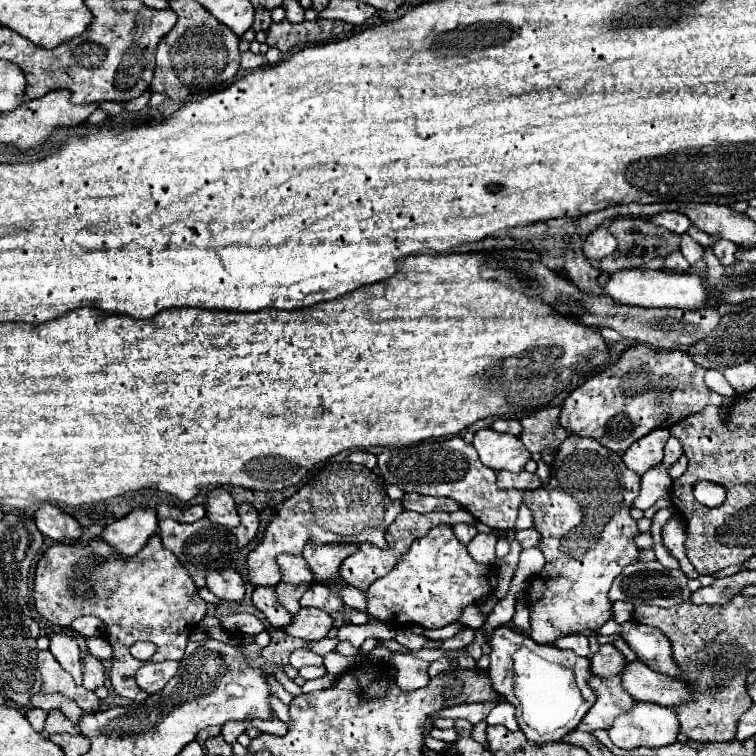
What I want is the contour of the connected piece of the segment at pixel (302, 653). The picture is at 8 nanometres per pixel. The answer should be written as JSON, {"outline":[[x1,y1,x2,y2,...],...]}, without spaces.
{"outline":[[298,648,292,652,290,656,290,664,296,666,296,668,302,668,302,666,320,666,322,664,322,656,314,654,310,648]]}

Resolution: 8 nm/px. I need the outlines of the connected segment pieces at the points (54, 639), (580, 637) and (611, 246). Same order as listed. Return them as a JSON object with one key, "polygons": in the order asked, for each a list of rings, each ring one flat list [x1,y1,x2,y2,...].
{"polygons":[[[50,634,50,652,60,662,60,666,72,674,76,684,82,684,82,658,76,638,66,634]],[[572,634,572,636,558,638,552,646,558,646,560,650,572,650,572,652,576,652,580,656,590,656,588,638,584,634]],[[602,226,596,228,594,232,590,232,582,246,582,252,590,260,602,260,604,256,612,254,614,250,616,250,616,238]]]}

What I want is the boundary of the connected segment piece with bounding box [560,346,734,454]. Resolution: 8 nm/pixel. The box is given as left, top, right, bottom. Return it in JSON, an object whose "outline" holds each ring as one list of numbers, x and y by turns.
{"outline":[[632,346,614,366,576,388,564,400,560,426,570,434,594,438,604,448,622,454,630,444,658,426,668,428,706,406,730,406,734,396,724,398,712,392,704,384,704,374,706,370,682,350,668,352]]}

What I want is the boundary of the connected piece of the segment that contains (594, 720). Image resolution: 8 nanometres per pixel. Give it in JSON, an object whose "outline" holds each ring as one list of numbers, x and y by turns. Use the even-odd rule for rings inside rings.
{"outline":[[590,676,590,686,594,686,598,700,590,708,590,714,586,714,586,718,582,718,582,722,578,724,578,730,582,732,594,732,600,728,608,730,618,716,626,714,636,704,636,700,622,688,620,676,608,680]]}

